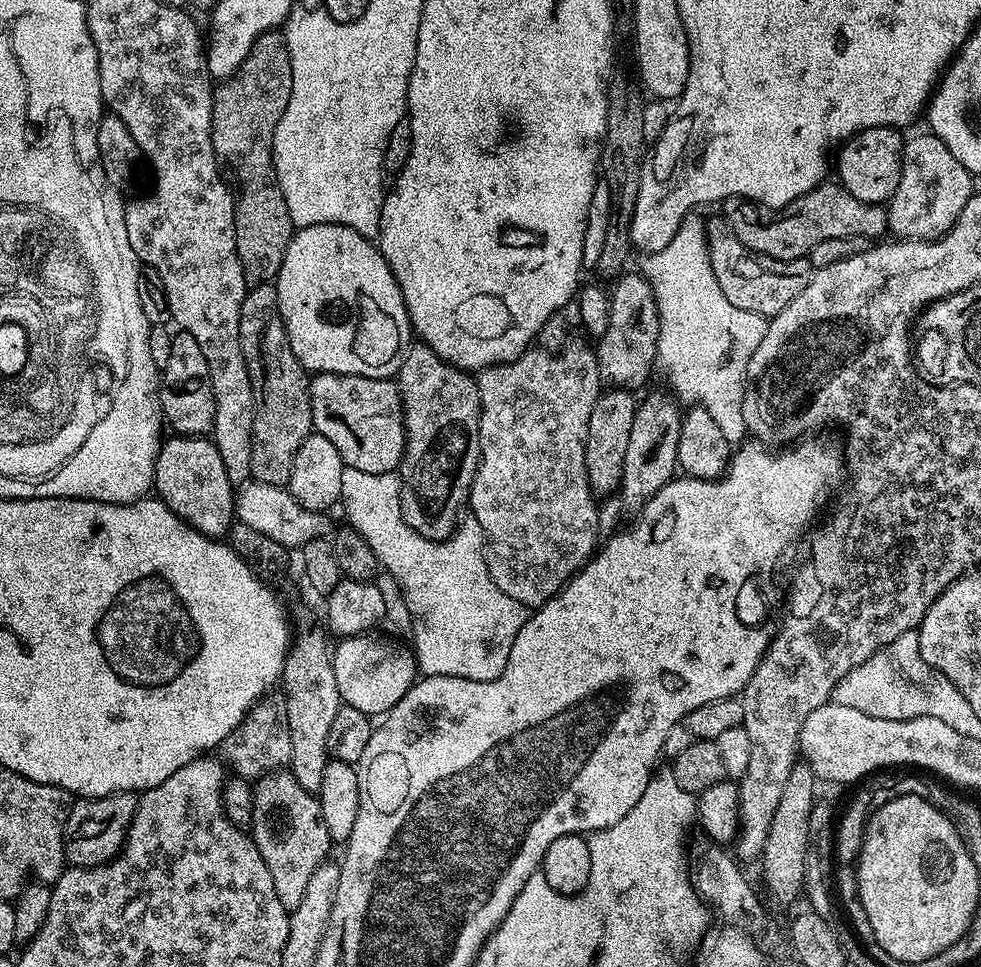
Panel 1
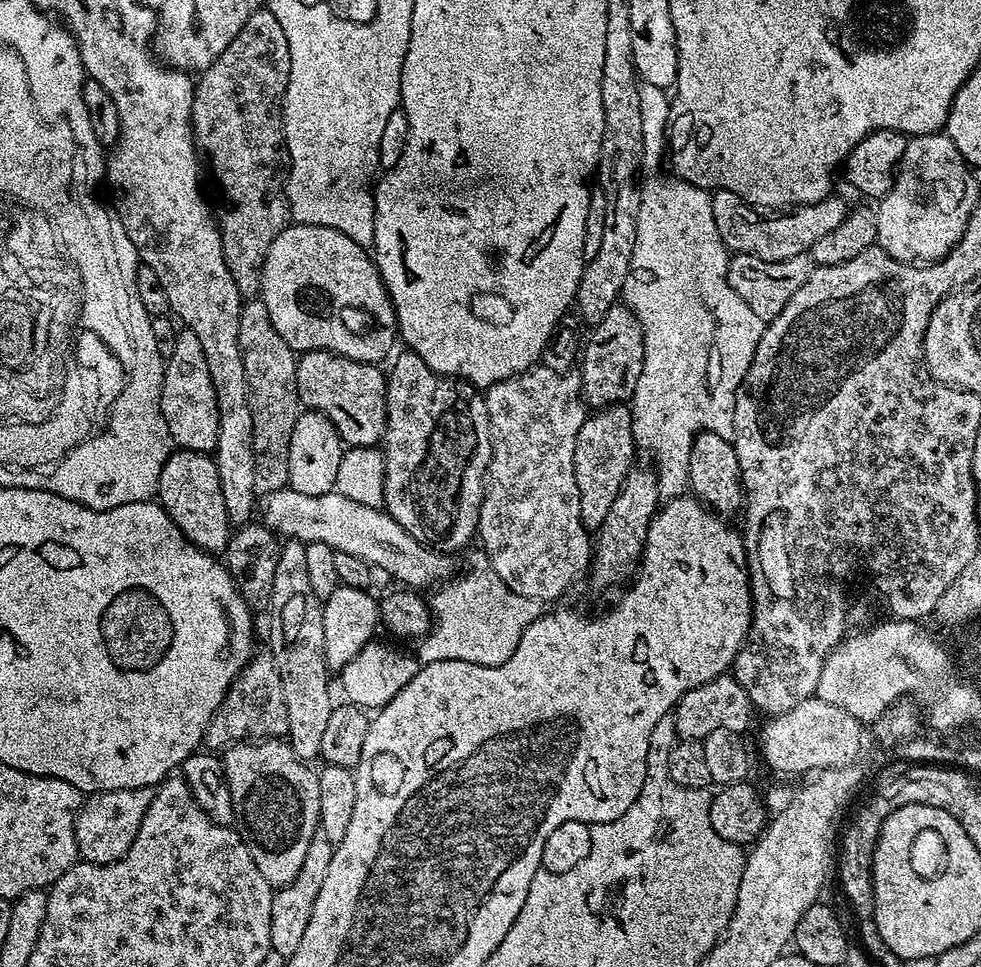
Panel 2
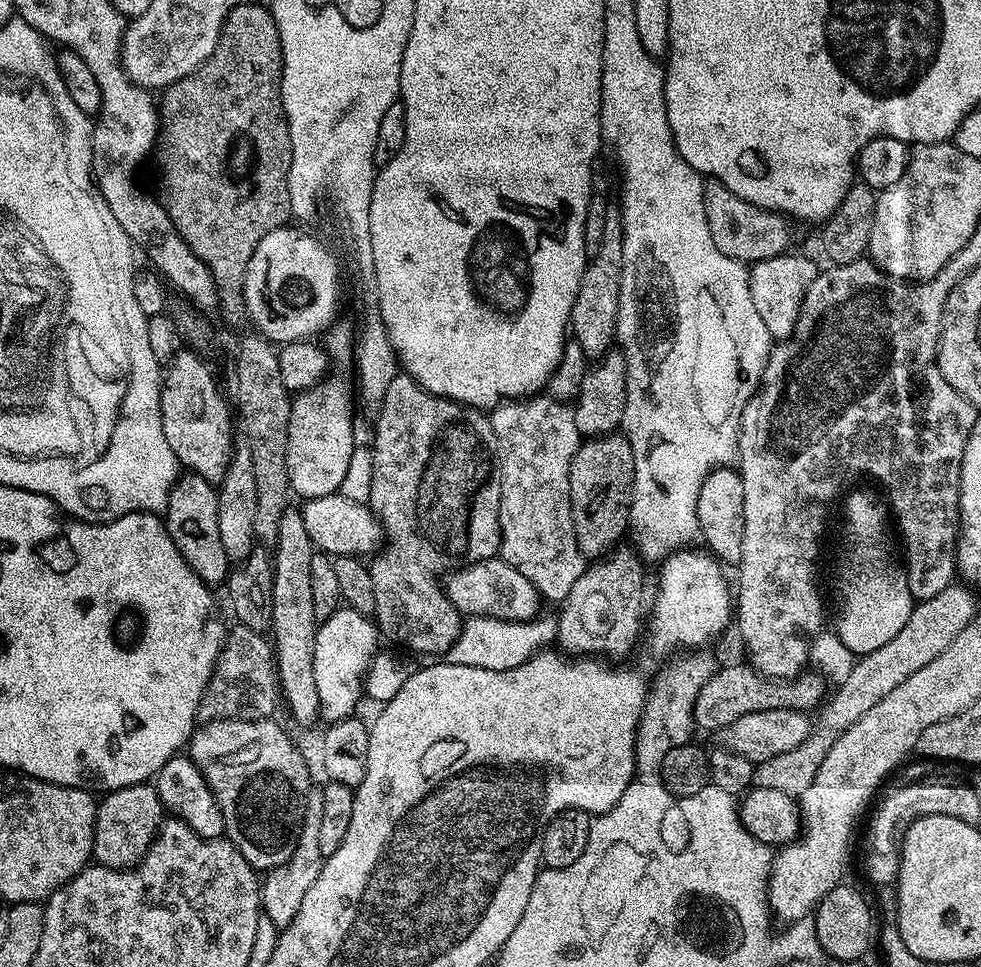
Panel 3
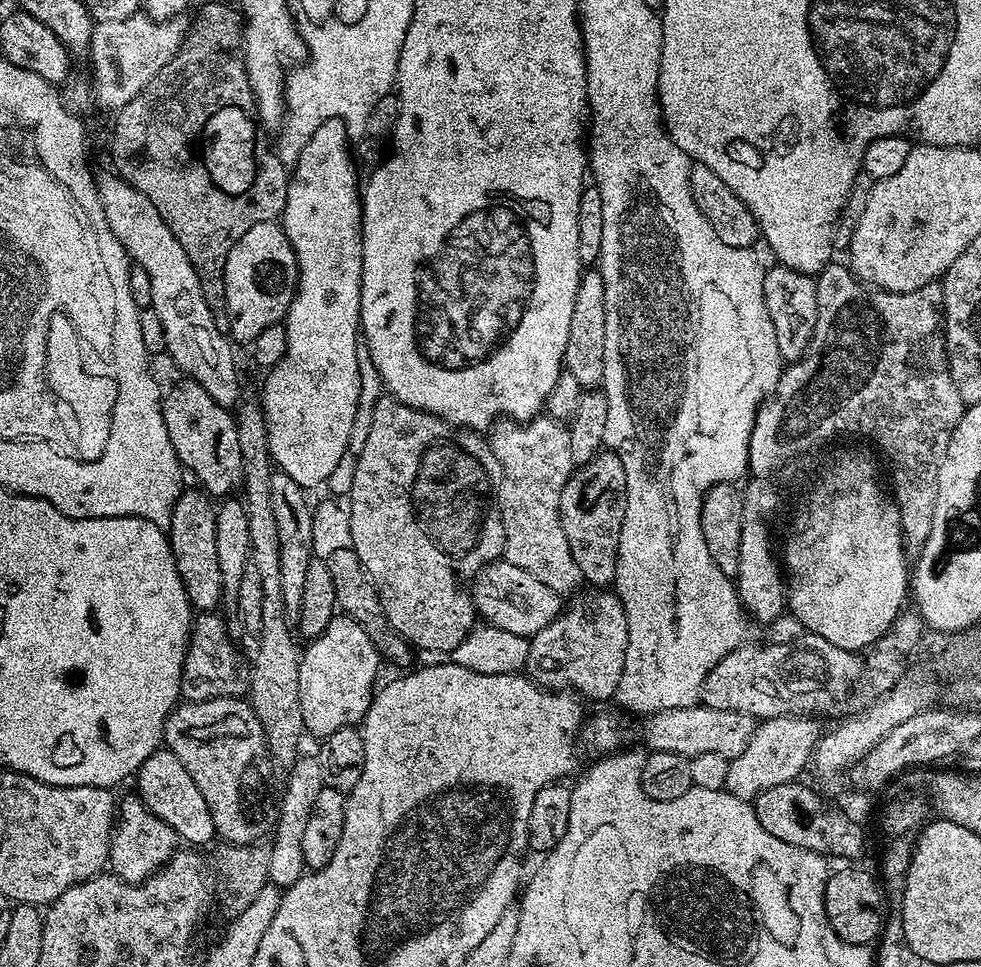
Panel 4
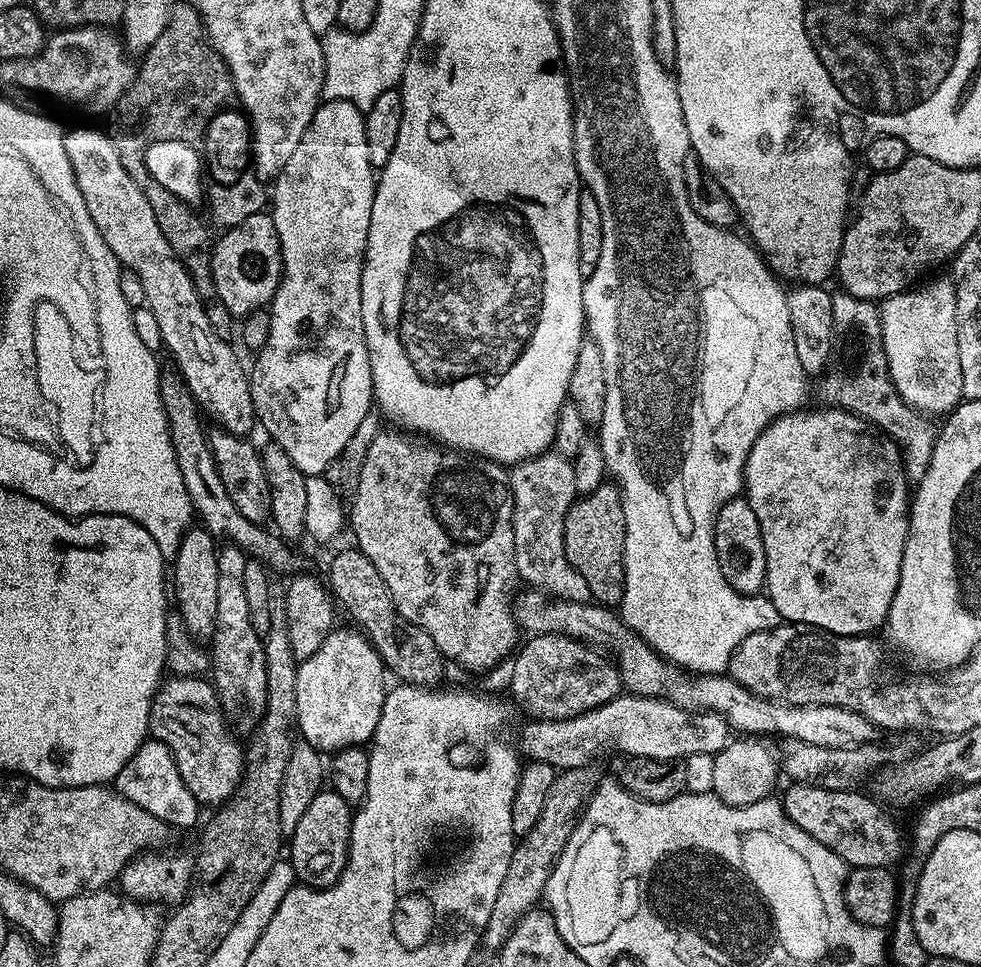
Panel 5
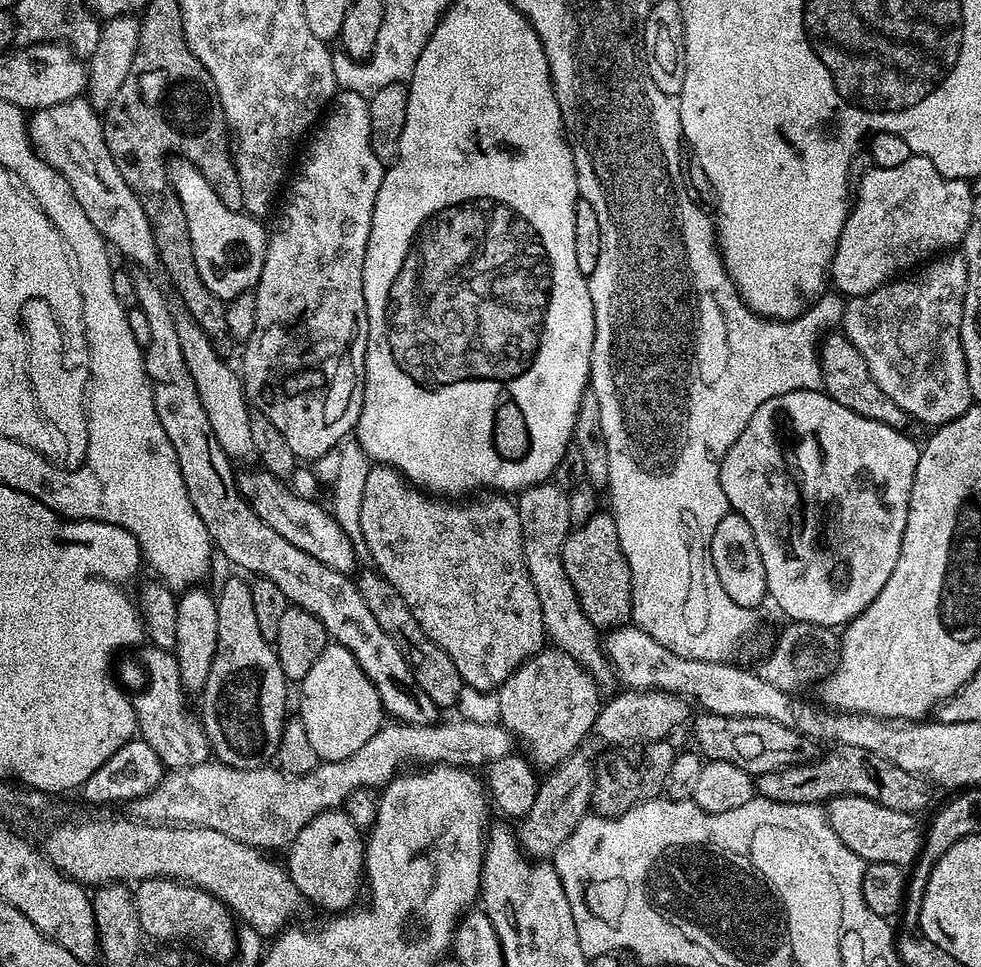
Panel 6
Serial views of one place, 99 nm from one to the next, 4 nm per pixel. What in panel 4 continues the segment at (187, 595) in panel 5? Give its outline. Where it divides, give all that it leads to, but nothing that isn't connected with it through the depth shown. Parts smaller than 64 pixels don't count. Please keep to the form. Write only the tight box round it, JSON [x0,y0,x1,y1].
[166,486,224,613]

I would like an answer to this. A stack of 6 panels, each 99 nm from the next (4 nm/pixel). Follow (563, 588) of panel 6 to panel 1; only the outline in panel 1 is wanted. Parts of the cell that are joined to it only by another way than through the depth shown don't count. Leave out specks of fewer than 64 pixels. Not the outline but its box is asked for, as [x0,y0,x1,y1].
[467,340,602,610]

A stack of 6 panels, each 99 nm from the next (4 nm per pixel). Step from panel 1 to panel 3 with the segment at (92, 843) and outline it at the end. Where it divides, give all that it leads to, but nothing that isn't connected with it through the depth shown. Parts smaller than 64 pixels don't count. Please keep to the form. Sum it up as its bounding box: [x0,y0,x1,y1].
[94,783,166,868]

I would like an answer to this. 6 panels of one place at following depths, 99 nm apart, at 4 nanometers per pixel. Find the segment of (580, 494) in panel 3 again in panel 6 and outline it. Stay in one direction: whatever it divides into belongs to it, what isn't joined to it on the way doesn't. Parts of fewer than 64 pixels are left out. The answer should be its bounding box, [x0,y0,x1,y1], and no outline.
[562,510,632,630]

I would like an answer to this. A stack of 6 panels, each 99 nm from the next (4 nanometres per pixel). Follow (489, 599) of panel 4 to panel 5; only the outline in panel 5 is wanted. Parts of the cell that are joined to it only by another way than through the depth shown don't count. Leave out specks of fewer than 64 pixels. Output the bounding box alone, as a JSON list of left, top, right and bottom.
[512,590,878,748]

